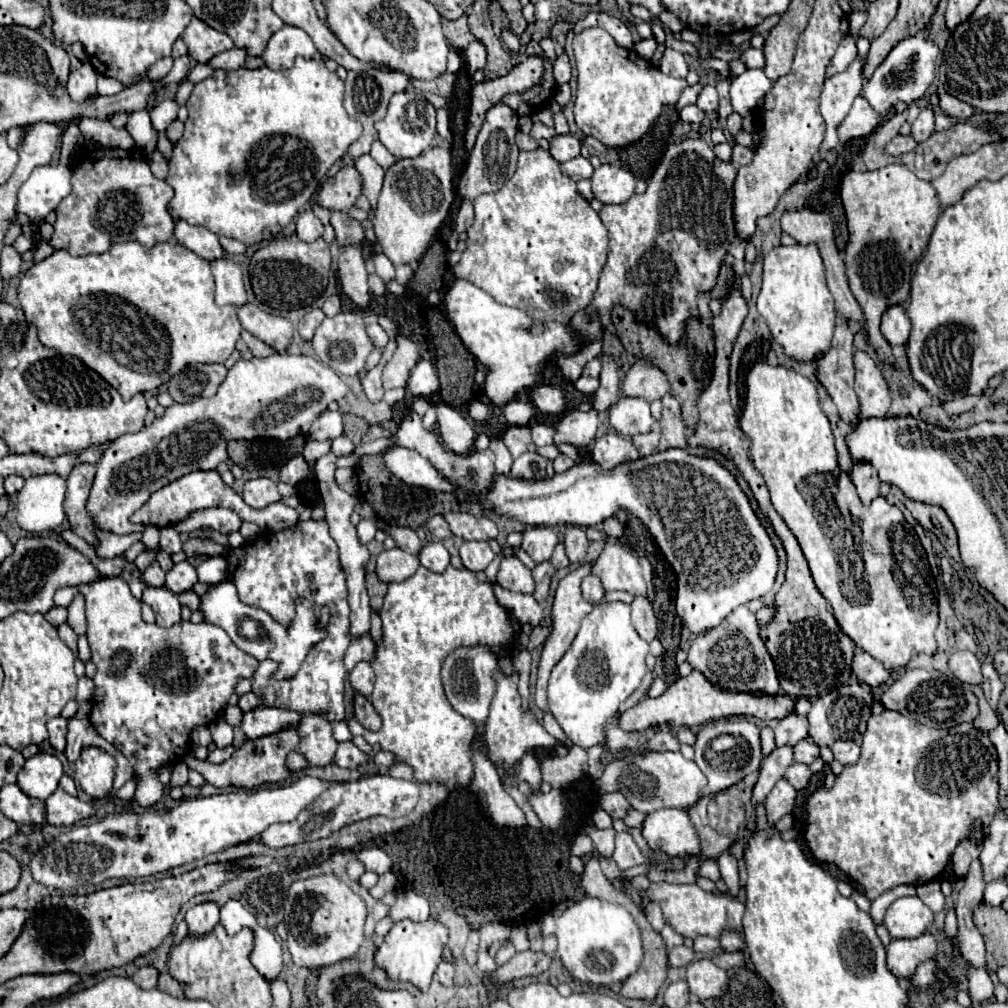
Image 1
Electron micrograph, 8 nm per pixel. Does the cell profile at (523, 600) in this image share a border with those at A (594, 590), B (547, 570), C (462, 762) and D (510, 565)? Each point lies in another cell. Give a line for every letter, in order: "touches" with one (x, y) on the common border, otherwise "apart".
A: apart
B: touches (535, 599)
C: touches (496, 599)
D: touches (510, 590)

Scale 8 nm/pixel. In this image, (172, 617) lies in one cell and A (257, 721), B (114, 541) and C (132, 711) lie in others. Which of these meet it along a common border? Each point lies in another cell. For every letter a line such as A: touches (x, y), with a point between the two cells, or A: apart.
A: apart
B: apart
C: touches (167, 627)

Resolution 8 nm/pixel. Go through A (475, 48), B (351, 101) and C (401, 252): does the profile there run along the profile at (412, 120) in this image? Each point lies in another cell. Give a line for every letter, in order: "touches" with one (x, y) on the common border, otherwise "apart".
A: apart
B: touches (385, 113)
C: touches (417, 155)

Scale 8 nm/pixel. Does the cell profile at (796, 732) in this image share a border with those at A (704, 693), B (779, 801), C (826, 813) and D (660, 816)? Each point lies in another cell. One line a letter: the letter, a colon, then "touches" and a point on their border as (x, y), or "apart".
A: touches (785, 717)
B: apart
C: apart
D: apart

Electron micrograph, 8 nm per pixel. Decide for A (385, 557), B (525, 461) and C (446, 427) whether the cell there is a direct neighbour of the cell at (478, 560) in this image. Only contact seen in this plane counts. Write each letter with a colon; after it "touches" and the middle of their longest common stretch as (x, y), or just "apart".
A: apart
B: apart
C: apart

